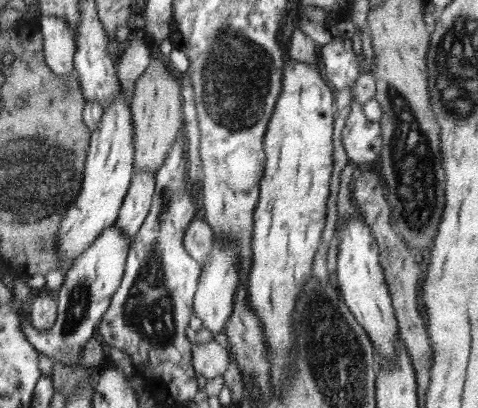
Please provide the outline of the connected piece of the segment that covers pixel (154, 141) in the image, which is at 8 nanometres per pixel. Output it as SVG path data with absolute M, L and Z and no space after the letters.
M154 57L148 67L135 81L131 112L134 128L134 171L150 170L154 175L164 163L165 157L176 139L177 133L183 129L183 97L181 85L174 77L171 67L164 63L164 58Z

